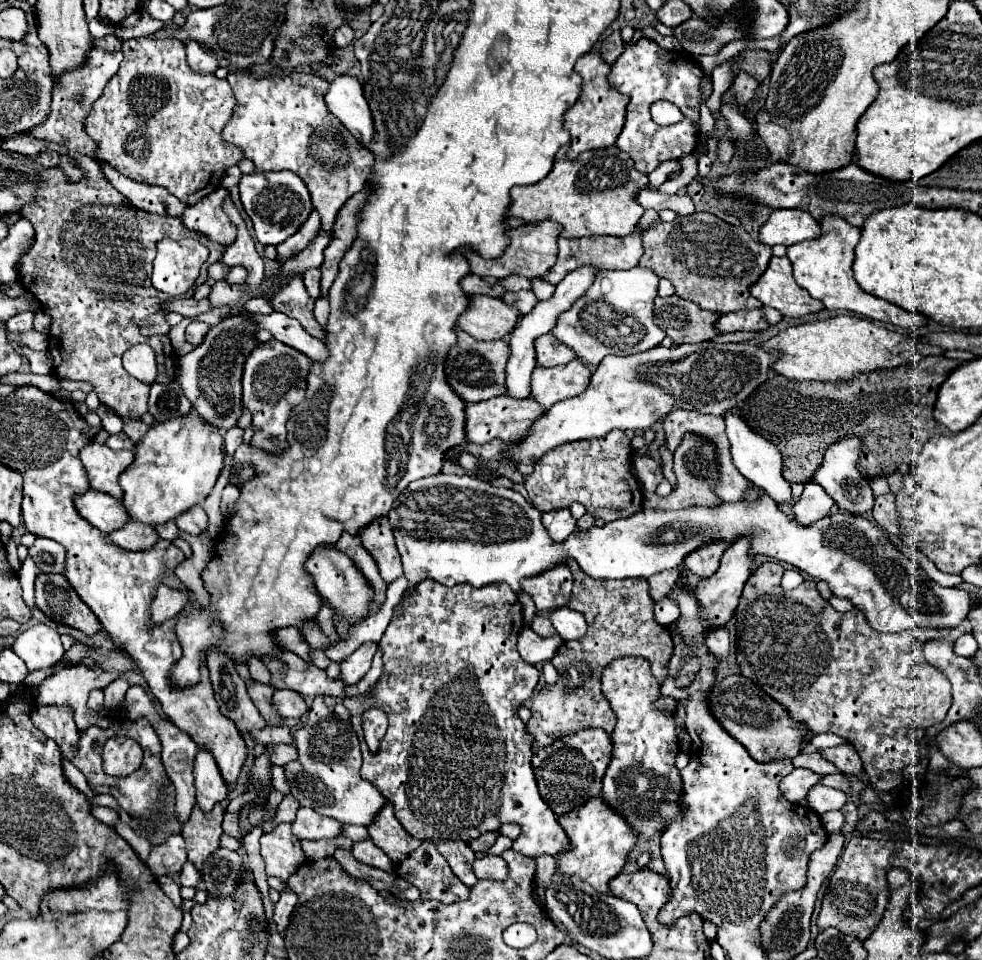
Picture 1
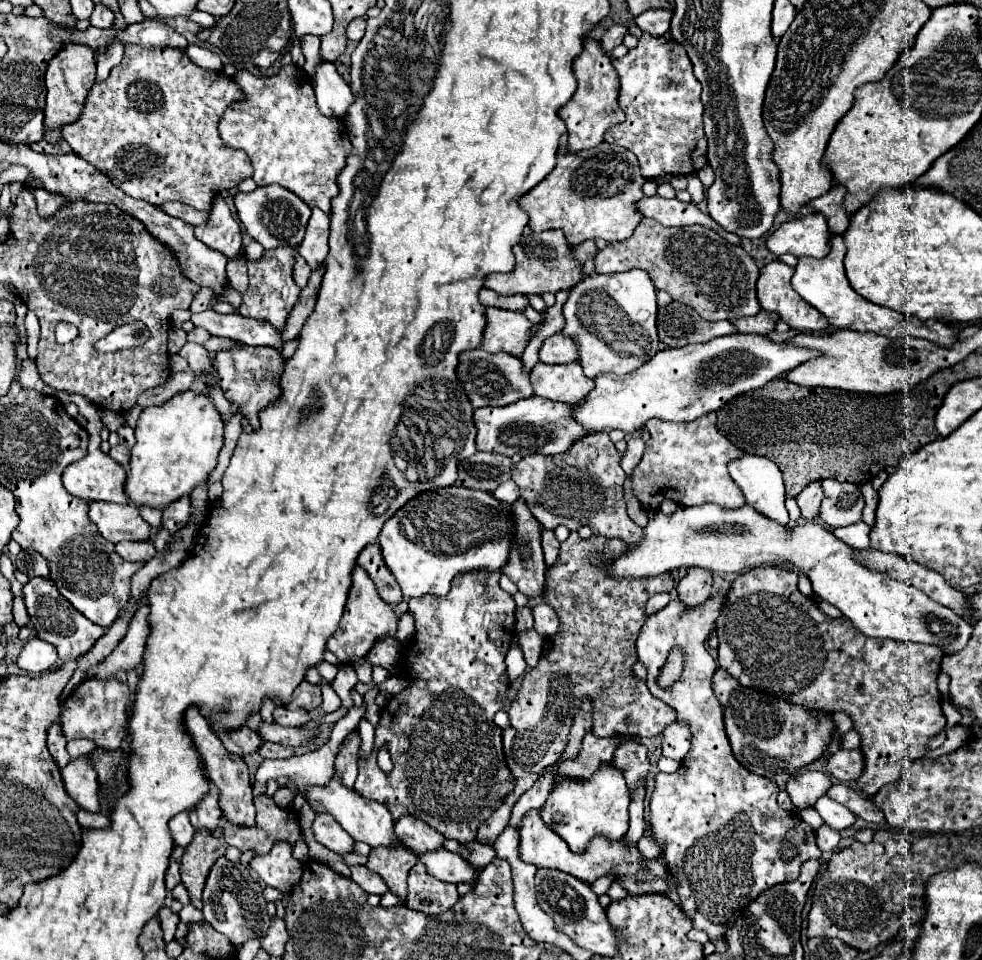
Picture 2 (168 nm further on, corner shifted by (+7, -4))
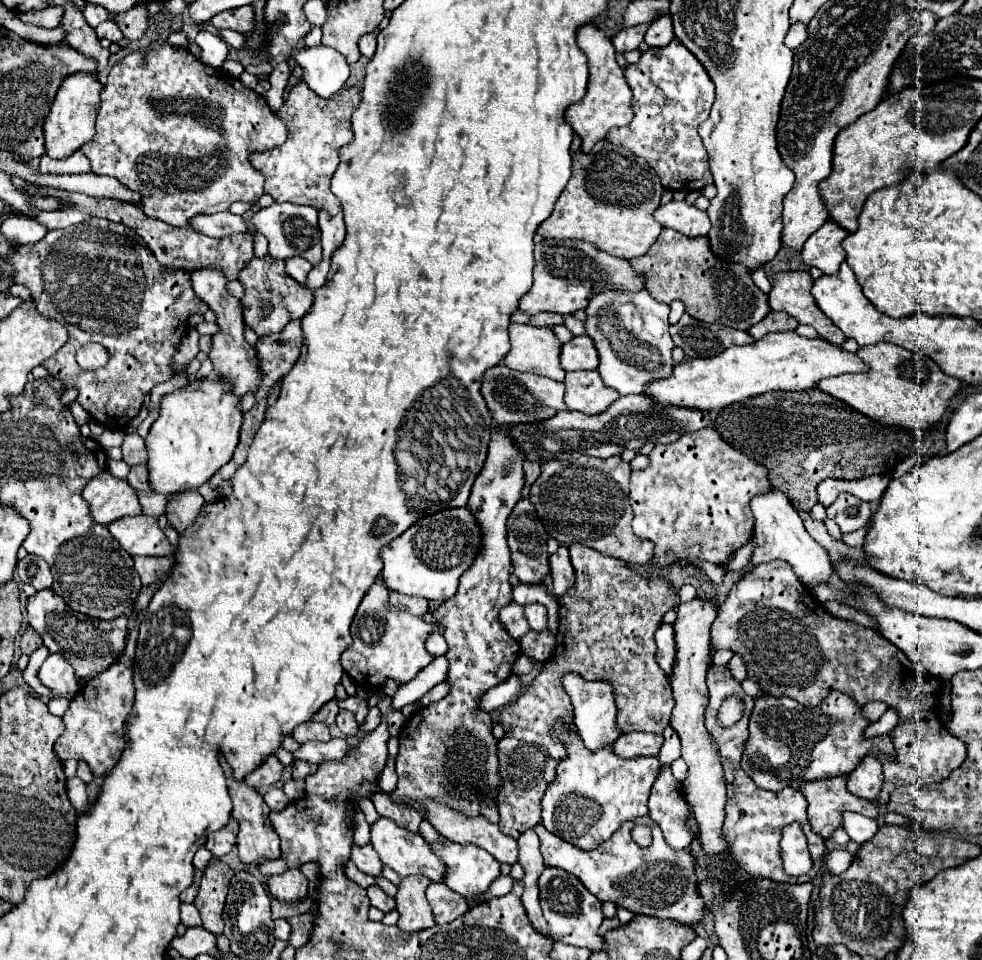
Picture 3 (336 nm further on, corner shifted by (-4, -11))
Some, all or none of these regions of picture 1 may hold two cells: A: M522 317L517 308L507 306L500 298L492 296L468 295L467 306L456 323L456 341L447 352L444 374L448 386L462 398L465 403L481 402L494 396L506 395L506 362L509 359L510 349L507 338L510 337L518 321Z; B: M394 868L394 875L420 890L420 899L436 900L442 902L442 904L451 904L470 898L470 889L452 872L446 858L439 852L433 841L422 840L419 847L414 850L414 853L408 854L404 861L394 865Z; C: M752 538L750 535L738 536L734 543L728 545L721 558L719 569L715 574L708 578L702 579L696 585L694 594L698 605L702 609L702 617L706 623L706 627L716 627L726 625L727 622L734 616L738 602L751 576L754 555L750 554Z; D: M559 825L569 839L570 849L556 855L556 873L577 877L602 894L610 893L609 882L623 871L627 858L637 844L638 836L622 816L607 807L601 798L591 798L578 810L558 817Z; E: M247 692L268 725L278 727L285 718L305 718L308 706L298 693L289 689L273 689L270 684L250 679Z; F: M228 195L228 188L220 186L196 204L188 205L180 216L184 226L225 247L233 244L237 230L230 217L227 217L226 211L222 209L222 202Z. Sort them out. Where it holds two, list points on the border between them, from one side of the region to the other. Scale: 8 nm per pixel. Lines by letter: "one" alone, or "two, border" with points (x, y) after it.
A: two, border (456, 329), (463, 329), (477, 339), (503, 338), (506, 340)
B: one
C: one
D: one
E: two, border (274, 689), (271, 703), (282, 717)
F: one

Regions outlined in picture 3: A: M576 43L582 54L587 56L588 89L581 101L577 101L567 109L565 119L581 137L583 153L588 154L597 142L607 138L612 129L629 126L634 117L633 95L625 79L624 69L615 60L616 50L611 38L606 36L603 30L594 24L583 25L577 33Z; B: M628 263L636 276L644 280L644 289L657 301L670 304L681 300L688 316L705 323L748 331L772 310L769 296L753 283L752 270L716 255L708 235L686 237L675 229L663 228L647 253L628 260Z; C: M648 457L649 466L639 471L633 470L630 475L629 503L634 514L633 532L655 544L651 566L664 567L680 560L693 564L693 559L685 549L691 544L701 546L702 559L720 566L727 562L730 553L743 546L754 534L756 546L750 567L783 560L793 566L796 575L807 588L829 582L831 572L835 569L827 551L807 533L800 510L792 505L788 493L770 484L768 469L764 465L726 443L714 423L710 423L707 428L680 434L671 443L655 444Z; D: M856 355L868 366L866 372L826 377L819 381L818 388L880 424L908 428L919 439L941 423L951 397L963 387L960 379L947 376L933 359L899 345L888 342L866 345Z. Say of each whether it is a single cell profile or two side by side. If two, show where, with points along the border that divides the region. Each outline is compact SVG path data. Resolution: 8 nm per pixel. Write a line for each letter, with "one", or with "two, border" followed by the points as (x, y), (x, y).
A: one
B: one
C: two, border (770, 484), (766, 489), (756, 493), (749, 502), (753, 516), (754, 533)
D: one

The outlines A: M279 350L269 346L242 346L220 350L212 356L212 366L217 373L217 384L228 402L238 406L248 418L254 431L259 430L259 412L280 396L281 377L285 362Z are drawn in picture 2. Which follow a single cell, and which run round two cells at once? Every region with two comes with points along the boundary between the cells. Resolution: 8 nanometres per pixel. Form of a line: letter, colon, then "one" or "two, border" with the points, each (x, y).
A: one

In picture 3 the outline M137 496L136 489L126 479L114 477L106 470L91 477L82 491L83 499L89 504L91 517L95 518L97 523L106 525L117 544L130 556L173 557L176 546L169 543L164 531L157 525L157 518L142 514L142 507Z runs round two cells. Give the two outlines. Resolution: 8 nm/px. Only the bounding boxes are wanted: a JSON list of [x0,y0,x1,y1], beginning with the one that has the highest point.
[[82,471,142,525],[107,514,176,557]]

